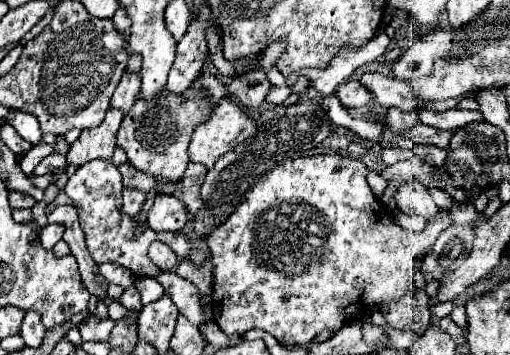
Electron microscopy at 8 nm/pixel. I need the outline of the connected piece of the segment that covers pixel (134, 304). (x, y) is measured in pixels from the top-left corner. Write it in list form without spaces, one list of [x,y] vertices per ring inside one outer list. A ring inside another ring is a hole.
[[[135,286],[125,288],[125,292],[123,292],[123,306],[125,306],[127,310],[141,312],[143,302],[141,302],[141,296],[139,296],[139,292],[137,292],[137,288],[135,288]]]

